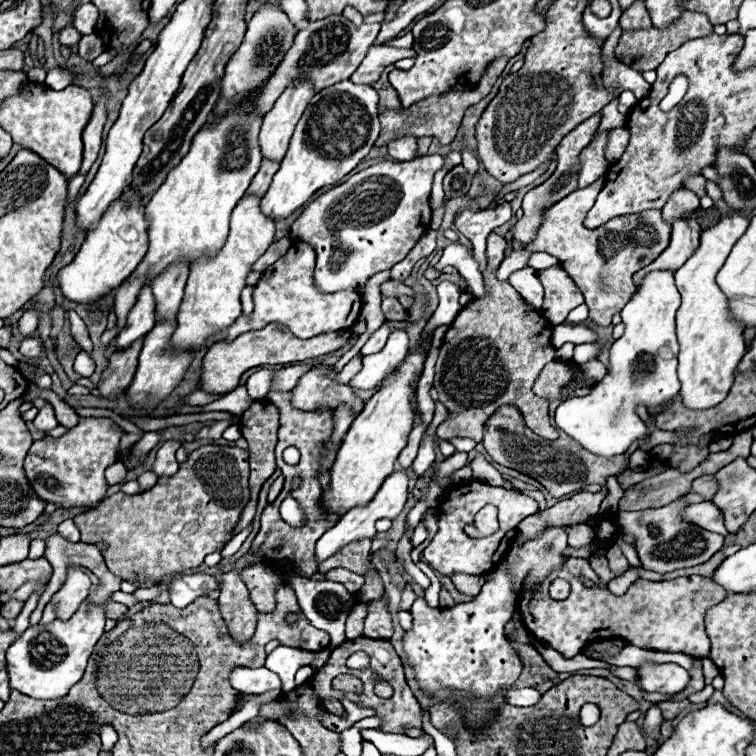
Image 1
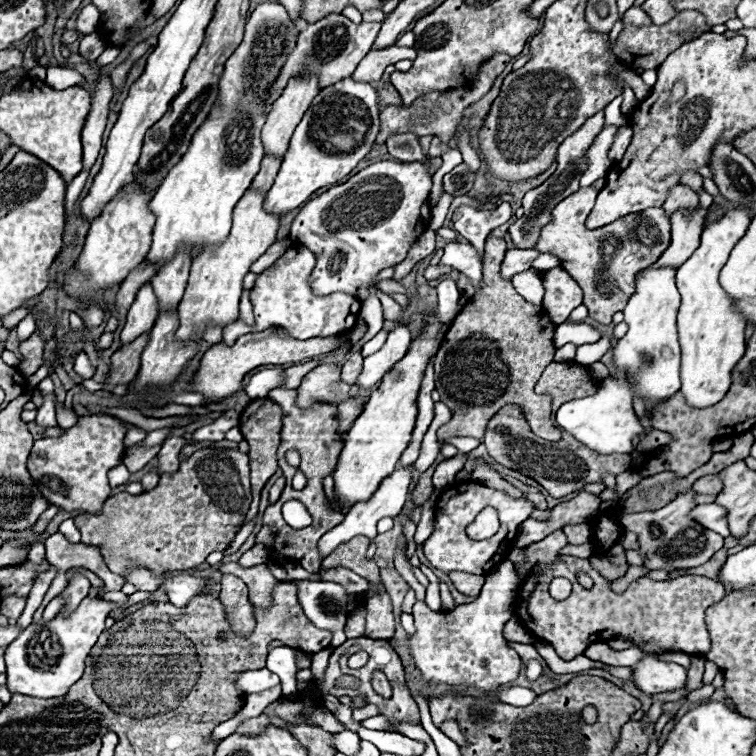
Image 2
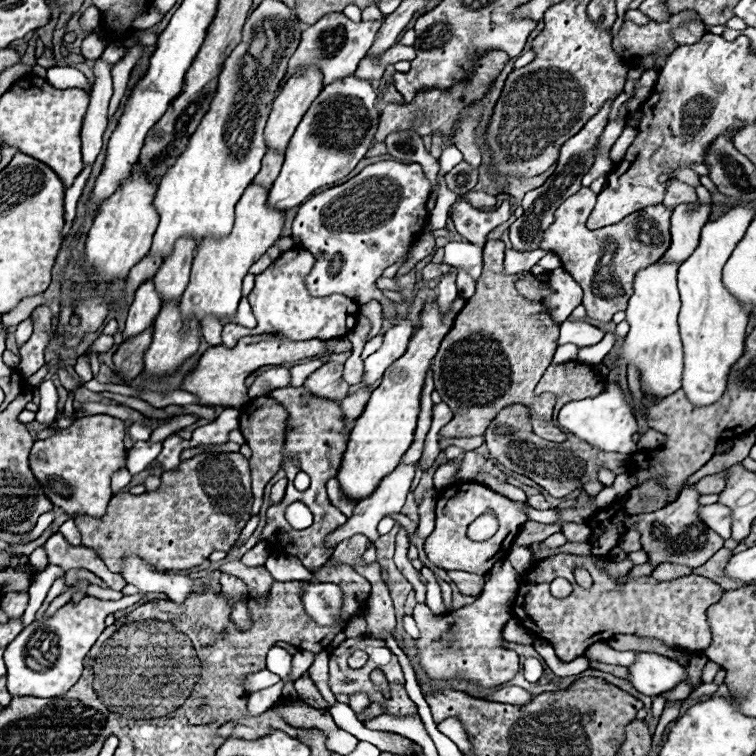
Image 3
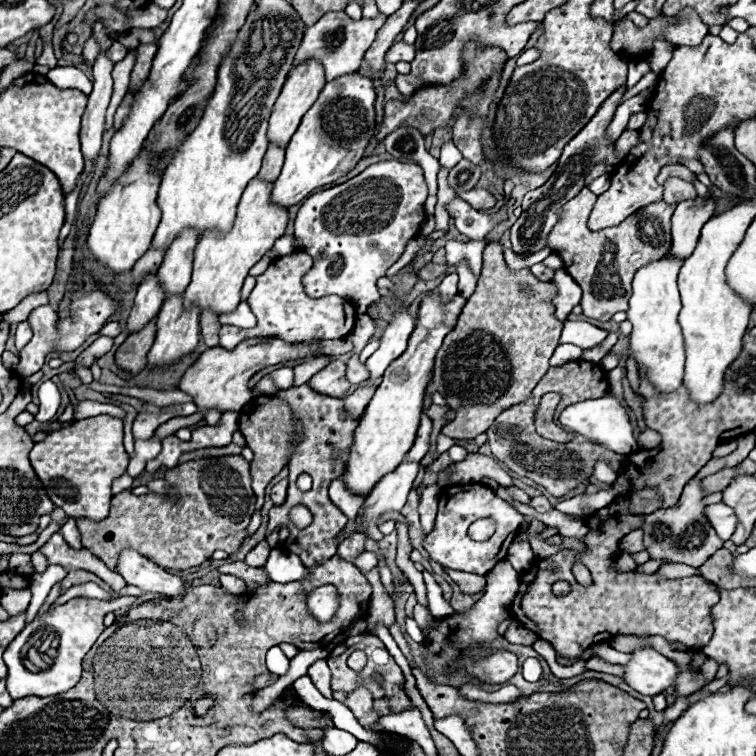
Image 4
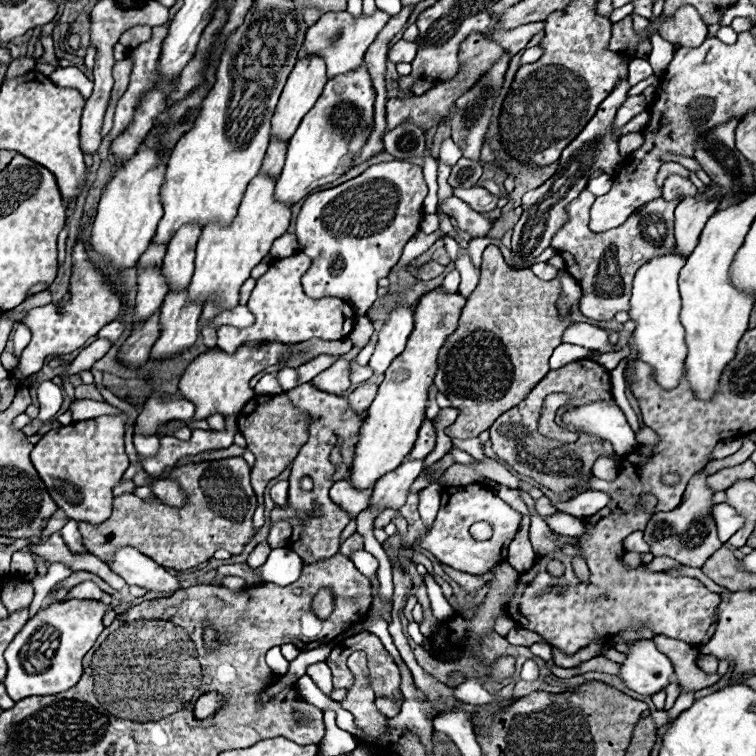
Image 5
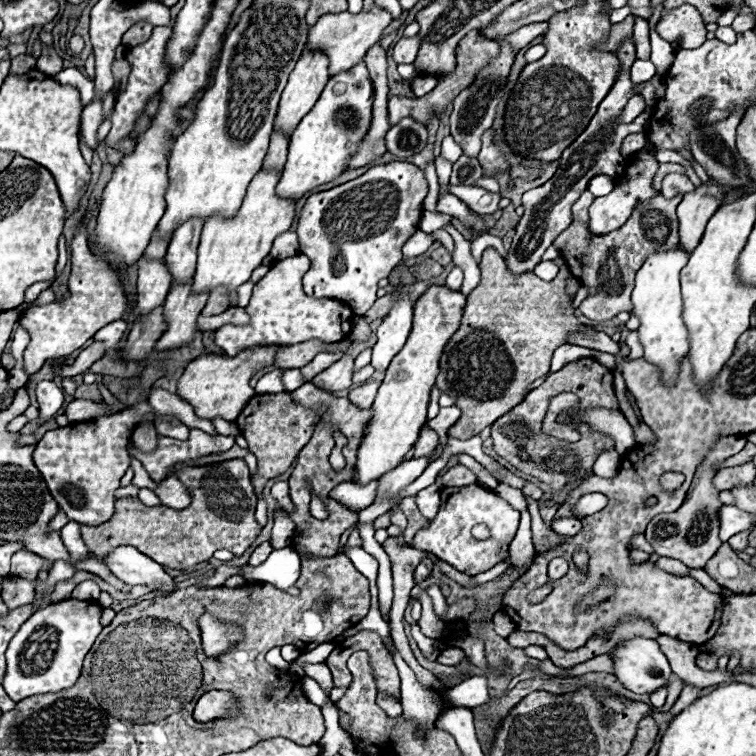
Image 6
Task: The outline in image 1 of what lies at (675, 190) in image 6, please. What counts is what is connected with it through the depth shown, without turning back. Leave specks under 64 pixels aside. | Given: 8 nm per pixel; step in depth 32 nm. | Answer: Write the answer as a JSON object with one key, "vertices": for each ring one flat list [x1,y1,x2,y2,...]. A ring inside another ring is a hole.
{"vertices":[[682,188,682,190,676,190,670,198,670,202,666,202,666,206,662,208,662,220,672,226,674,220,684,218,686,214,692,214,698,208,700,208,698,196,694,192,690,192,688,188]]}

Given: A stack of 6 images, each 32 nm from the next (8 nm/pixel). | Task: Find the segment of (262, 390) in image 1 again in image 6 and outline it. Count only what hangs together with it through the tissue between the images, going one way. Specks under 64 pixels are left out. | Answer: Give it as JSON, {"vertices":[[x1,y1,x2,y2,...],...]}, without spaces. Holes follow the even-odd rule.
{"vertices":[[290,368,290,370,284,370,284,372,282,372,282,382,284,382,286,390,296,390,304,380,302,380,300,370]]}

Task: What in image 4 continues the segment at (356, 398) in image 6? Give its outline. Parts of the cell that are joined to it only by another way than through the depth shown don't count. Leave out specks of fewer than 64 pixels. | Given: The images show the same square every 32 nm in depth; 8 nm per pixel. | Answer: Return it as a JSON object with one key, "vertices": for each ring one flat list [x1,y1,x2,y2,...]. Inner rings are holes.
{"vertices":[[360,386,354,394,344,398,344,406,346,406,346,412,350,414,350,418,360,418,362,416,362,412,366,410,374,390,376,390,376,386]]}

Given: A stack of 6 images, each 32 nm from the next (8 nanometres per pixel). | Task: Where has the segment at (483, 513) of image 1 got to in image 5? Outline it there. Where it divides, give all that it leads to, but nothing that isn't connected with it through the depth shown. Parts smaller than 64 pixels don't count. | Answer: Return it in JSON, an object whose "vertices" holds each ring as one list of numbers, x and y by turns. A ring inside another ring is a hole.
{"vertices":[[476,522,470,527,470,534,475,540,487,540,492,536,492,526,488,522]]}

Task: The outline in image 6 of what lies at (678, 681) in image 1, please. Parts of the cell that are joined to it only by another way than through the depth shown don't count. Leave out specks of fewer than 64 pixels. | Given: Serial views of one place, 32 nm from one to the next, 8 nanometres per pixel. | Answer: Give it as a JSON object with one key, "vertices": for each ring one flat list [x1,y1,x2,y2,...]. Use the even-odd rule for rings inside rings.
{"vertices":[[650,638,626,640,614,648,614,654,616,678,636,694,652,694,674,676,666,656]]}

